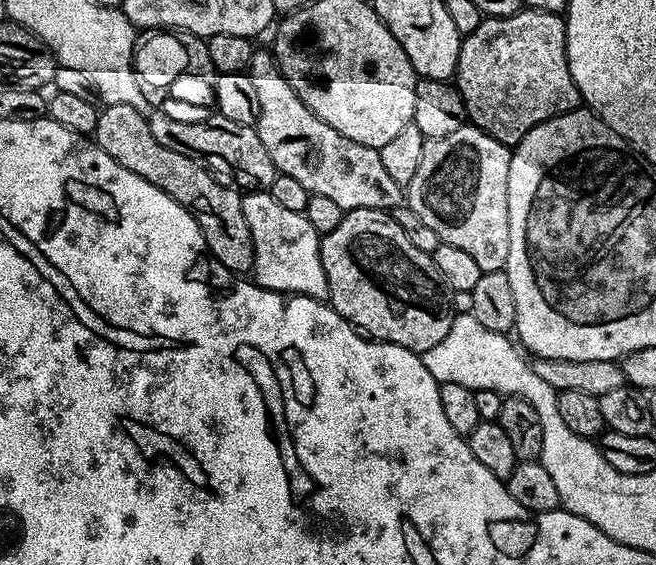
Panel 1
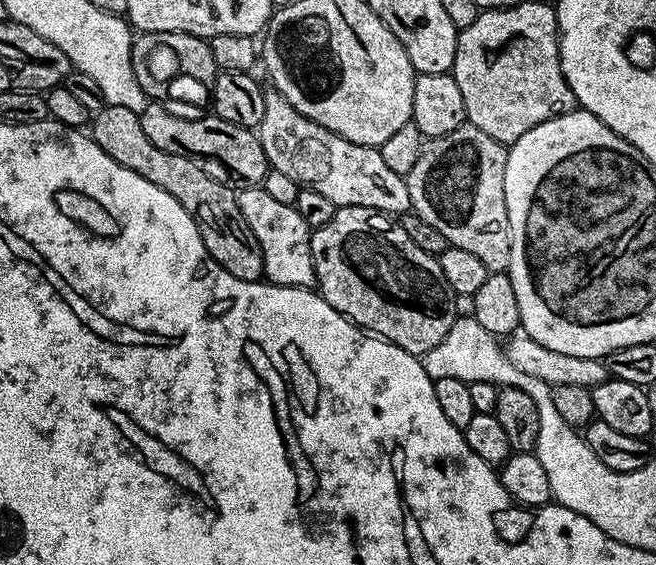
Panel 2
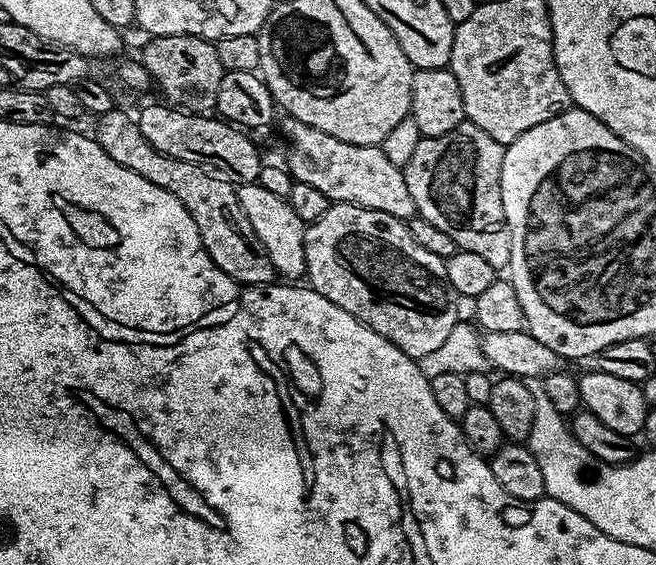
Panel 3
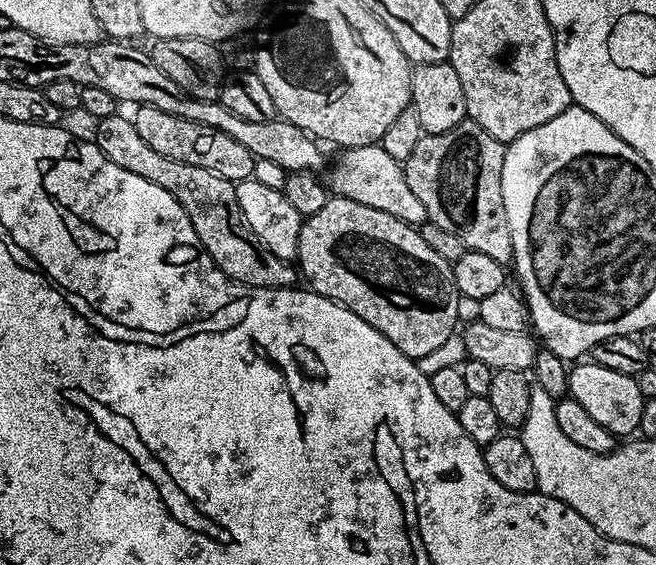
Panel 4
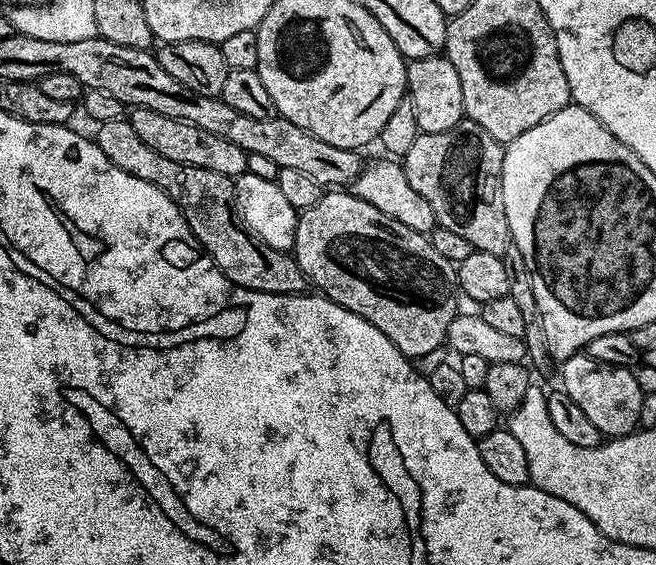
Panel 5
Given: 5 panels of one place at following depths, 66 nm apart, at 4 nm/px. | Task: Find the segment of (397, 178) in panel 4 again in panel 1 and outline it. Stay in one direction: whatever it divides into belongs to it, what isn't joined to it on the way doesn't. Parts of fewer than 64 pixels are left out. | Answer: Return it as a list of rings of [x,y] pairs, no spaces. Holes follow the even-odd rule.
[[[253,51],[247,73],[258,93],[260,113],[254,127],[279,175],[298,178],[298,182],[306,186],[309,194],[330,198],[345,210],[391,210],[401,207],[402,185],[394,182],[390,174],[386,174],[379,151],[338,134],[334,126],[326,126],[326,122],[322,122],[322,118],[318,118],[318,114],[310,111],[306,102],[302,102],[302,98],[298,98],[298,94],[290,90],[290,82],[286,82],[286,78],[276,67],[271,51]]]

